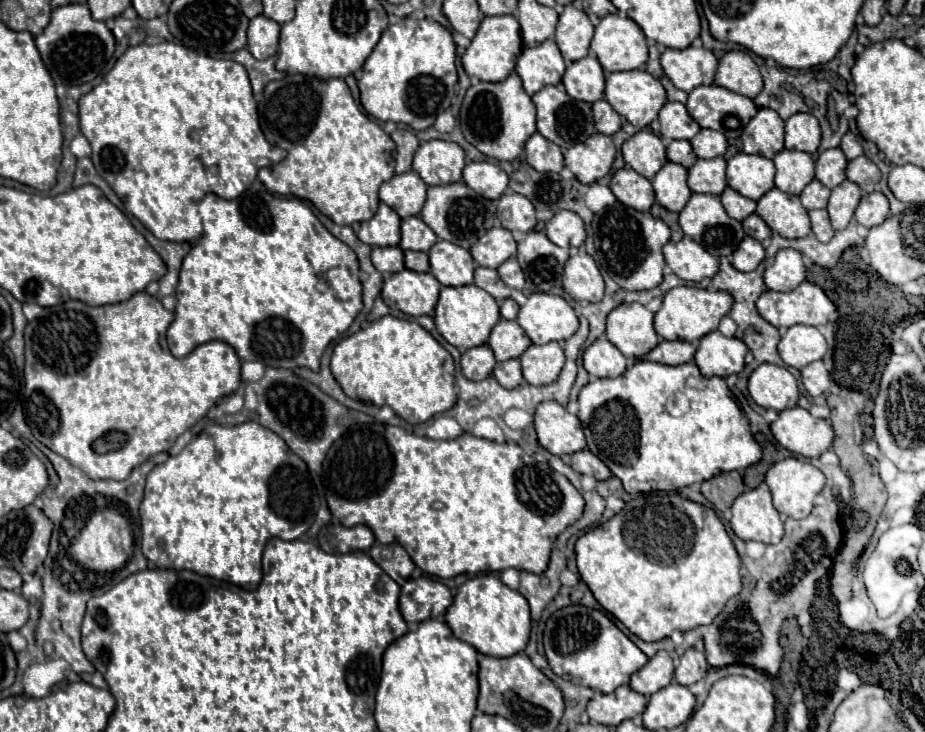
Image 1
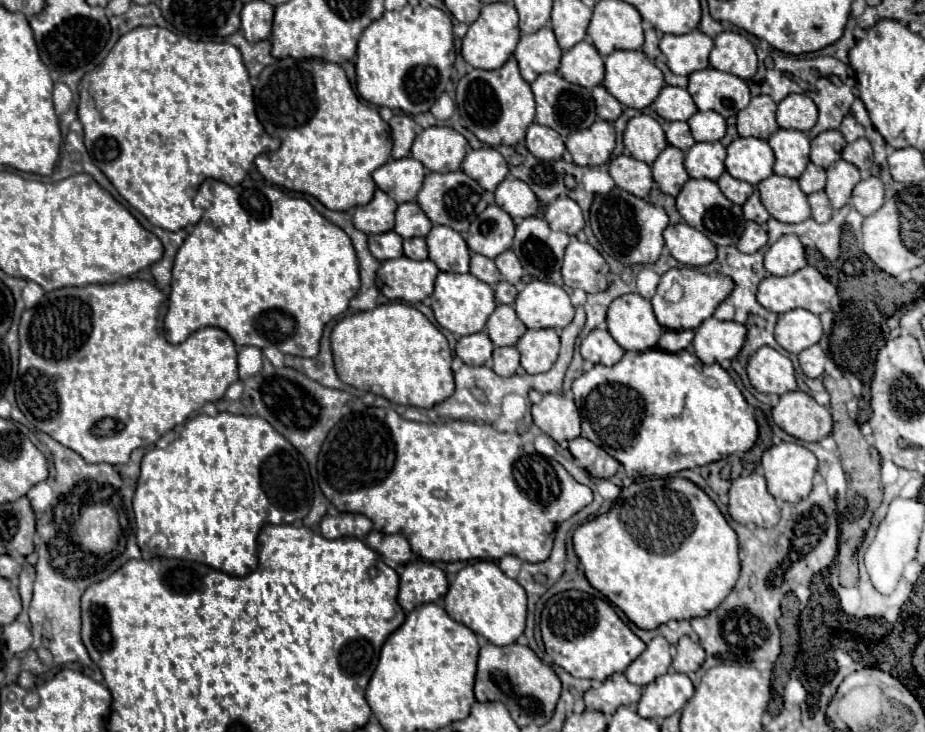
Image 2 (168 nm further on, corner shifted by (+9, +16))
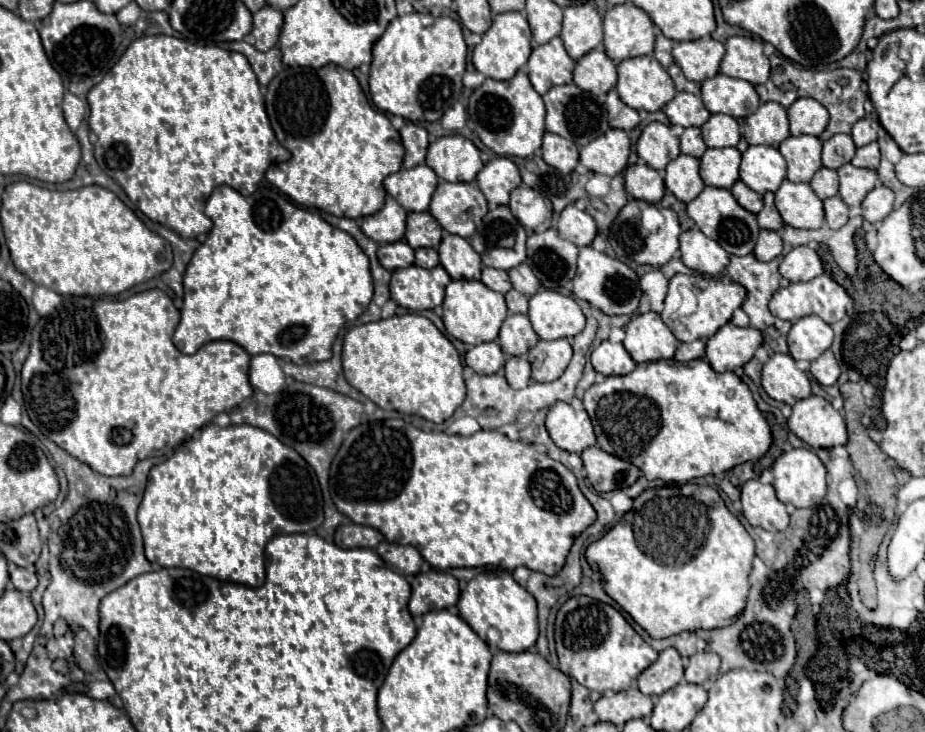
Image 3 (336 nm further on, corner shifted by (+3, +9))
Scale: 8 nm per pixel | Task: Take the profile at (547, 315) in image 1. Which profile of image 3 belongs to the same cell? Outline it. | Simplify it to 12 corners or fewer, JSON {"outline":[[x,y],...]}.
{"outline":[[549,289],[529,297],[539,339],[569,339],[585,327],[575,299]]}

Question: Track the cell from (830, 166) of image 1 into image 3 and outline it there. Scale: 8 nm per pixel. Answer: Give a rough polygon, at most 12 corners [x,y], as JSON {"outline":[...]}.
{"outline":[[851,135],[823,141],[823,167],[839,169],[855,155]]}

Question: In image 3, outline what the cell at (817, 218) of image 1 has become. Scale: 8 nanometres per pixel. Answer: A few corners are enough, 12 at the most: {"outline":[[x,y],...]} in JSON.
{"outline":[[839,197],[823,201],[825,221],[831,229],[847,223],[849,207]]}

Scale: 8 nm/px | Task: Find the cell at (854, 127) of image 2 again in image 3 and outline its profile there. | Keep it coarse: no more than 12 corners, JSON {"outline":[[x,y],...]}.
{"outline":[[869,119],[853,125],[851,137],[857,147],[877,139],[875,125]]}

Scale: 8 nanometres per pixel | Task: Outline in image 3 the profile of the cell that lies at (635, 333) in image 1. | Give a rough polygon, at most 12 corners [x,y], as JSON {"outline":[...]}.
{"outline":[[649,311],[625,325],[623,345],[635,363],[671,359],[679,347]]}

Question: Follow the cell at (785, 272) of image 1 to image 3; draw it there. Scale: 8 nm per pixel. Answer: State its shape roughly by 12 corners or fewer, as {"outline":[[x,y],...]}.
{"outline":[[799,245],[783,257],[779,273],[791,283],[821,275],[819,255]]}

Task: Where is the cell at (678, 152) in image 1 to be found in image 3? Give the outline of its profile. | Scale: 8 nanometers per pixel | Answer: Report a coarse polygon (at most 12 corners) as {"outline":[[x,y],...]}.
{"outline":[[697,127],[681,135],[681,153],[699,159],[707,145]]}

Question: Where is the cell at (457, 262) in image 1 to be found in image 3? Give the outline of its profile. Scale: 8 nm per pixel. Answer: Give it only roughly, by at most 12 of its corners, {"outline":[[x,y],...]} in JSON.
{"outline":[[445,233],[437,253],[451,279],[481,279],[467,239]]}

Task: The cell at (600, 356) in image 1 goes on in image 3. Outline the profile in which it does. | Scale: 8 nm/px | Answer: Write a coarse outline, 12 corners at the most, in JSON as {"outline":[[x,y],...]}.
{"outline":[[603,341],[591,353],[601,375],[627,375],[635,361],[621,343]]}

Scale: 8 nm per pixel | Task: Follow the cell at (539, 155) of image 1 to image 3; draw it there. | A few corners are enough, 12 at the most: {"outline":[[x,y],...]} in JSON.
{"outline":[[543,135],[541,155],[547,165],[571,173],[579,161],[573,141]]}

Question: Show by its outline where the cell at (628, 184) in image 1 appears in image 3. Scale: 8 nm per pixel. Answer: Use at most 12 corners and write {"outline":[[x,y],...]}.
{"outline":[[645,163],[625,169],[629,197],[647,203],[665,193],[659,171]]}

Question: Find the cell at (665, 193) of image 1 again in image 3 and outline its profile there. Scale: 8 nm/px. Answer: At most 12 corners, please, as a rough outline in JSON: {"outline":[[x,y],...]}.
{"outline":[[681,153],[665,169],[665,187],[683,203],[705,187],[699,159]]}

